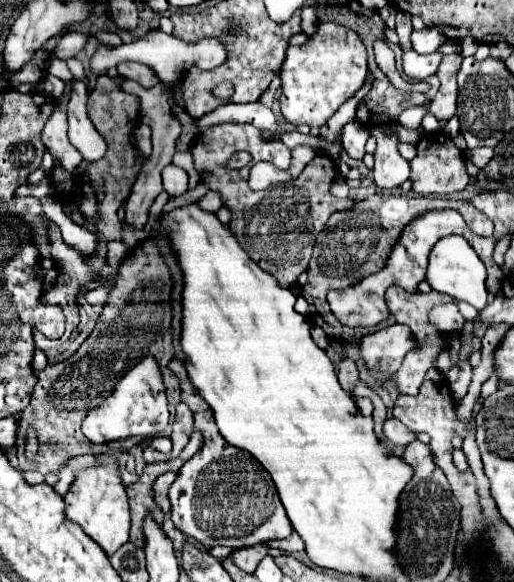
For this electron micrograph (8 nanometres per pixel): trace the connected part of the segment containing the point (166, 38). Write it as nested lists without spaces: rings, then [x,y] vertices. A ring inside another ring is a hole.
[[[155,28],[147,34],[143,34],[141,38],[135,38],[129,44],[121,44],[119,48],[107,48],[107,46],[99,46],[97,52],[91,58],[91,66],[89,70],[99,76],[103,72],[109,70],[109,66],[117,66],[123,60],[133,60],[133,62],[143,62],[147,64],[151,70],[155,70],[157,78],[163,84],[175,84],[183,78],[185,70],[191,66],[199,66],[199,68],[215,68],[219,64],[223,64],[225,60],[225,48],[219,46],[219,40],[199,40],[199,44],[183,44],[181,40],[173,38],[171,34],[165,34],[163,30]]]

